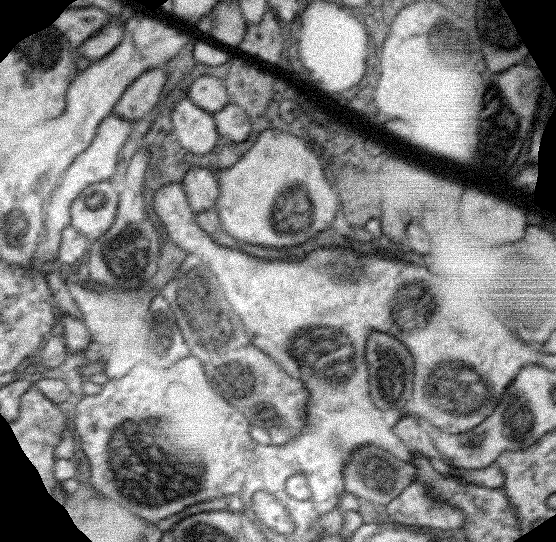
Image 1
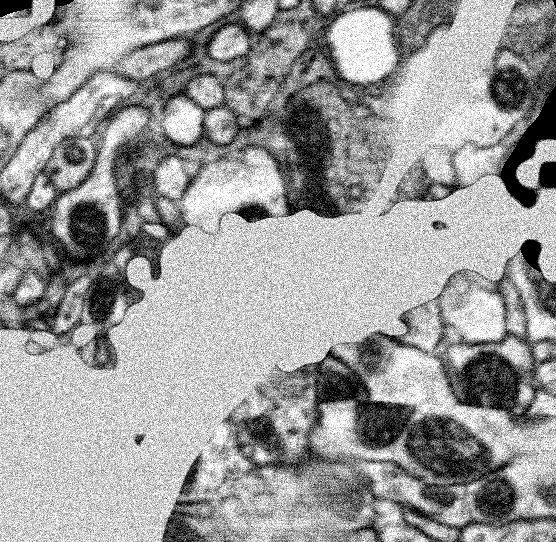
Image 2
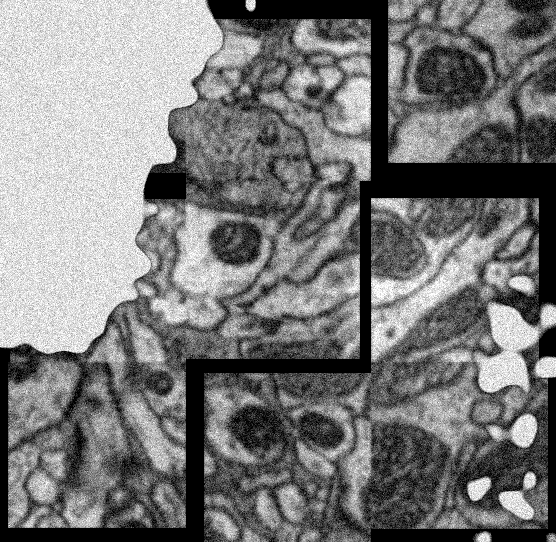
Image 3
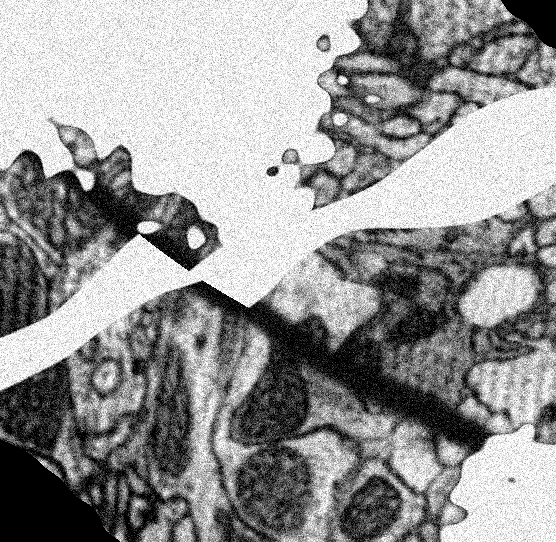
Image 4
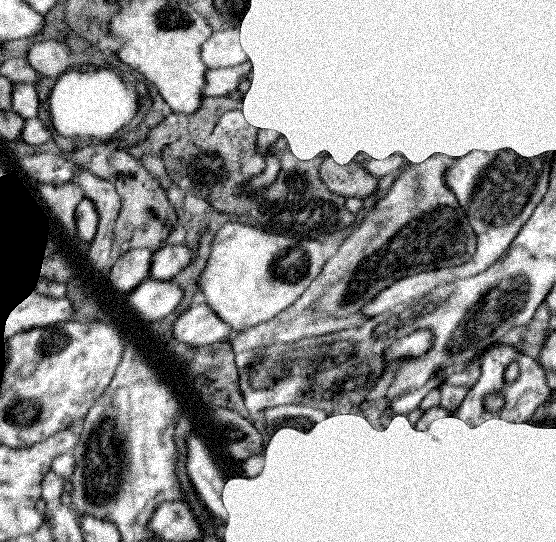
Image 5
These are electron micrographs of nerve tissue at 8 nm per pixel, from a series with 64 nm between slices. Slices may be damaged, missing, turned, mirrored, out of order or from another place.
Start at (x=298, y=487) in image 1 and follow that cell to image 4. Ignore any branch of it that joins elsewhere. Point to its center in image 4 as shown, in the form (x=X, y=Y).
(x=105, y=376)

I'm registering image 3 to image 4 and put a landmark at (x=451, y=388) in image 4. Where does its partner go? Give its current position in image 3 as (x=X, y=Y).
(x=210, y=116)

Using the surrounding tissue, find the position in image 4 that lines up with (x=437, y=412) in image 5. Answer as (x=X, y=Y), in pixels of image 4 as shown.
(x=131, y=319)

